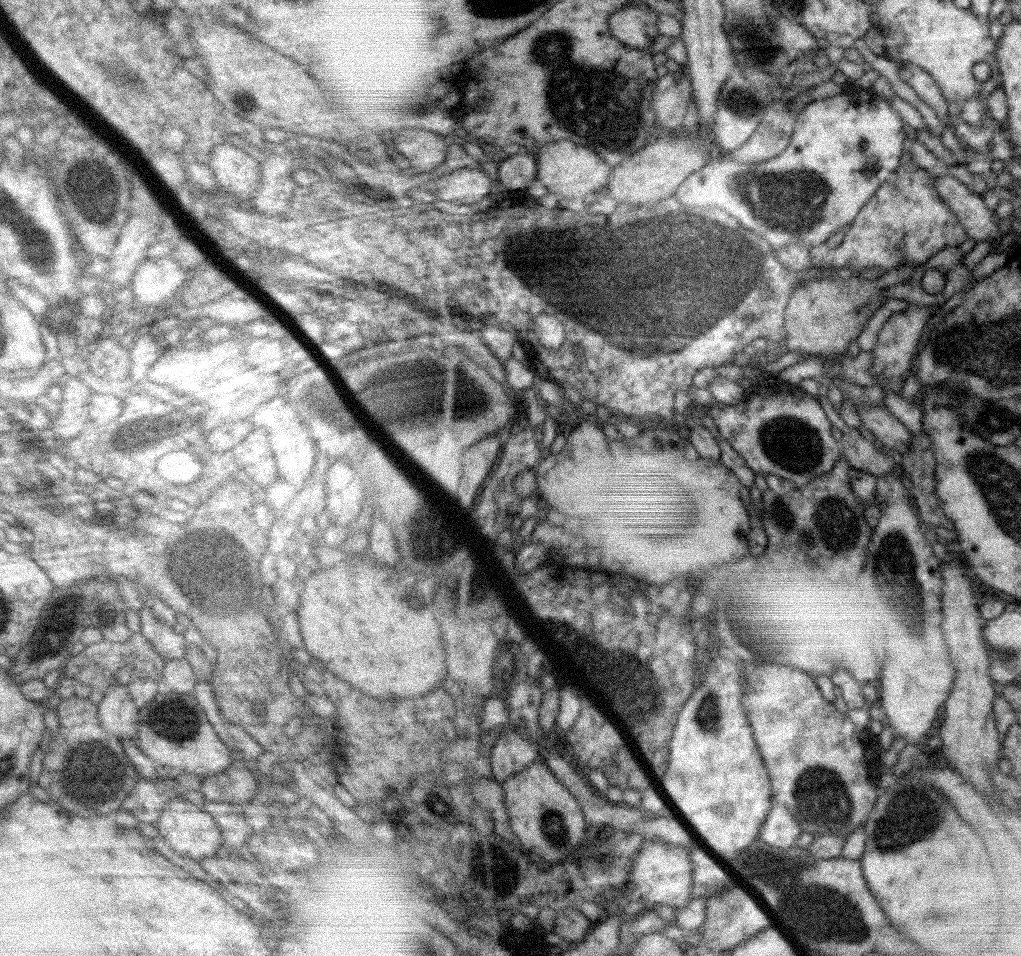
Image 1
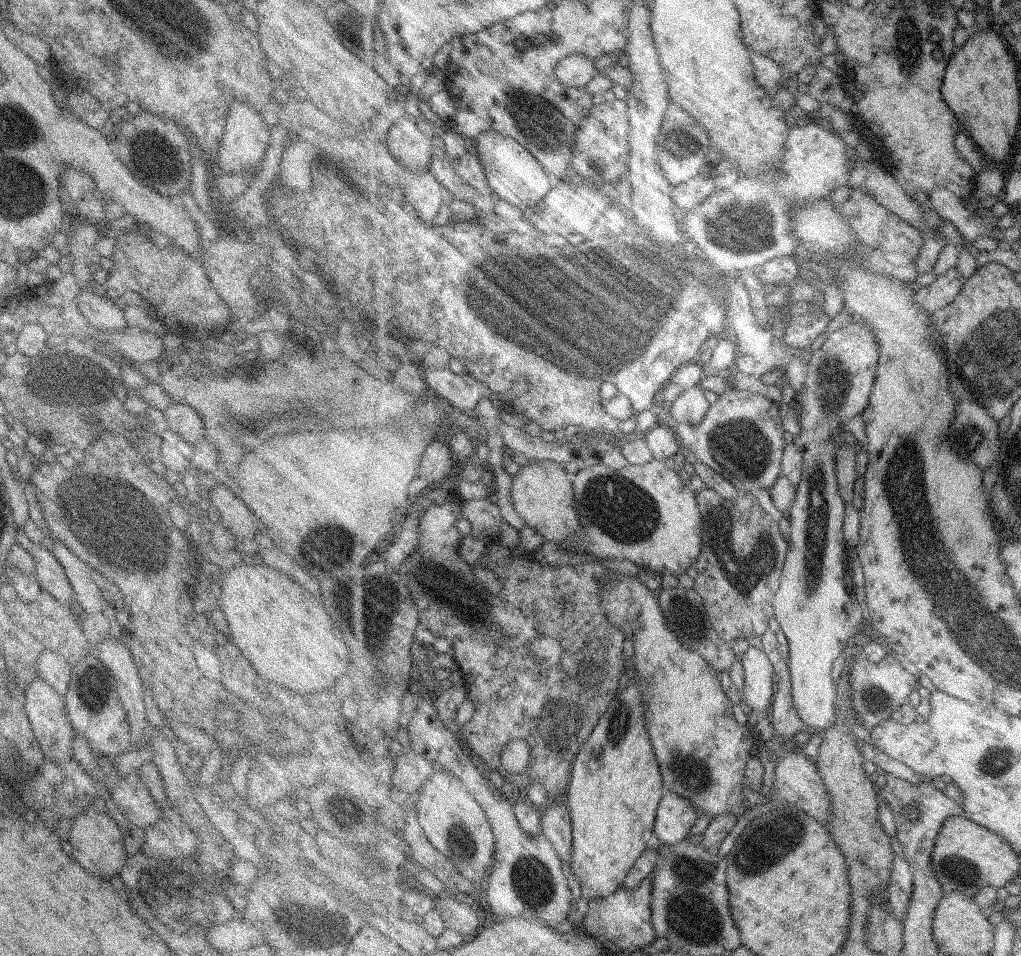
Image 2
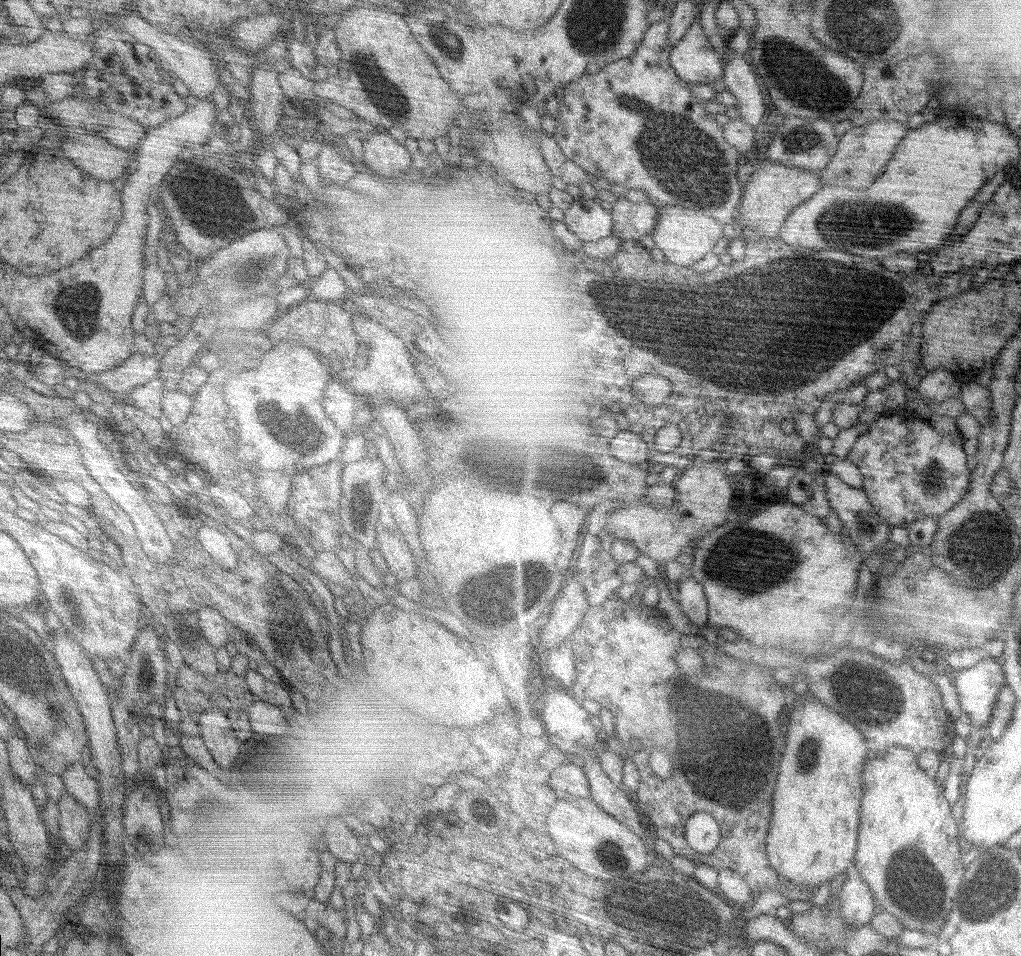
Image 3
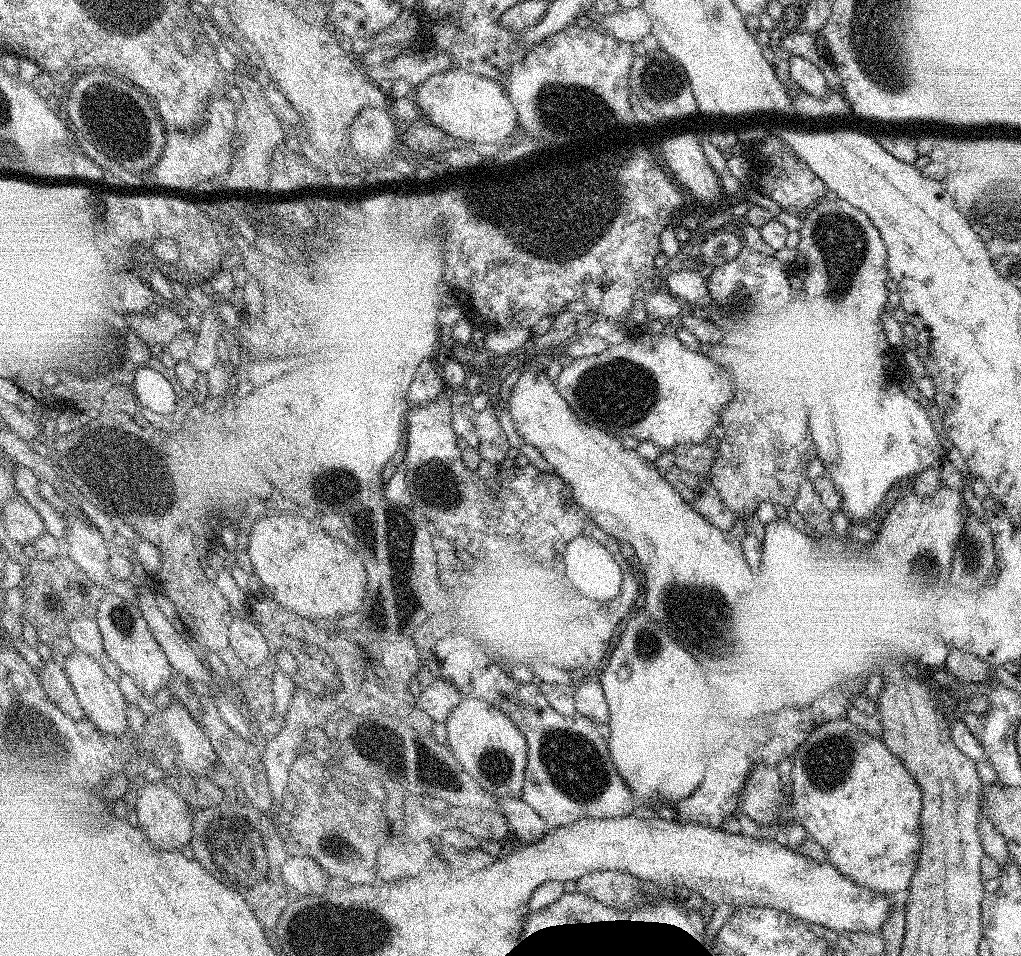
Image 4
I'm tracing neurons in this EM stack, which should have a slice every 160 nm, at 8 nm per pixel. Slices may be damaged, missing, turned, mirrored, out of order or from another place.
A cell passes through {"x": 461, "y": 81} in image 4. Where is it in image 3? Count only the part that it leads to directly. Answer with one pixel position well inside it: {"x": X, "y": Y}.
{"x": 683, "y": 235}

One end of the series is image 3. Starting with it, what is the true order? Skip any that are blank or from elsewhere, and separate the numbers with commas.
3, 1, 2, 4

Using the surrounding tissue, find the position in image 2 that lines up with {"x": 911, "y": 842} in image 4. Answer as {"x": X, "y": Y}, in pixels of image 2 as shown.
{"x": 827, "y": 941}

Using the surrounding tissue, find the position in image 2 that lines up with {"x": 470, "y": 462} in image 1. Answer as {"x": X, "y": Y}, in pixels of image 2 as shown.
{"x": 410, "y": 468}

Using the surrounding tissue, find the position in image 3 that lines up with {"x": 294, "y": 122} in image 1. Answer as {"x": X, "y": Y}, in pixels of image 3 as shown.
{"x": 443, "y": 139}

